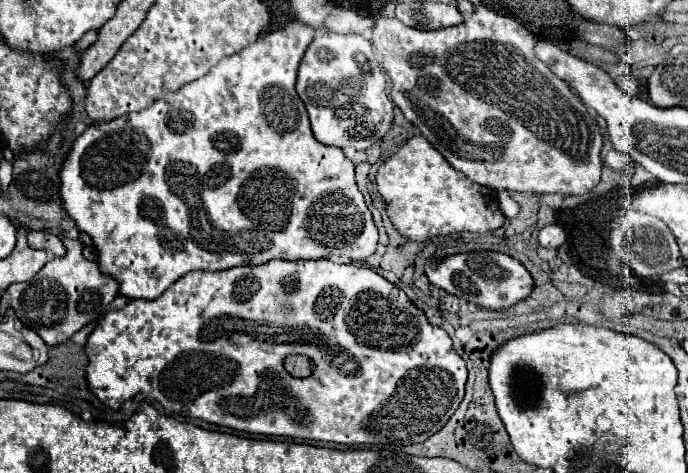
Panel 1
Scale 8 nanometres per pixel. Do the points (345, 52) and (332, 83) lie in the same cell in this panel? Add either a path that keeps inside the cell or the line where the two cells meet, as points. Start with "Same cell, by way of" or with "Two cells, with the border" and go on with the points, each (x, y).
Same cell, by way of (338, 69)

